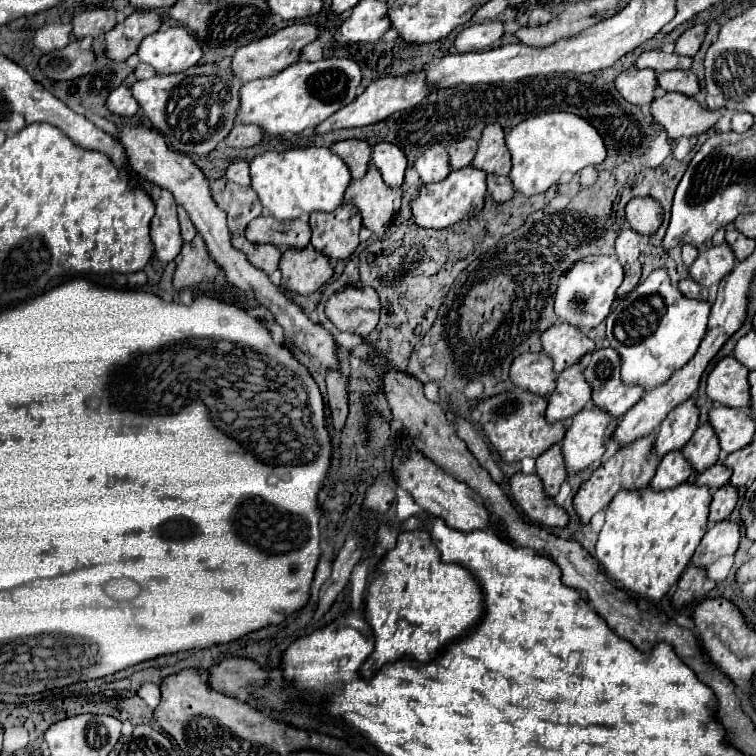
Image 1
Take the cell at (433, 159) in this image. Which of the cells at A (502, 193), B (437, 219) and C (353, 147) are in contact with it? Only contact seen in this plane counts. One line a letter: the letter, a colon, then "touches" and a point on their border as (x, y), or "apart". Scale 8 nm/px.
A: apart
B: touches (439, 180)
C: apart

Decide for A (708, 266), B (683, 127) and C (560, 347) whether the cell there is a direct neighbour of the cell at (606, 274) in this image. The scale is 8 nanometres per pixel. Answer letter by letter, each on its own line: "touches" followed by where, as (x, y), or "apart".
A: apart
B: apart
C: touches (572, 324)

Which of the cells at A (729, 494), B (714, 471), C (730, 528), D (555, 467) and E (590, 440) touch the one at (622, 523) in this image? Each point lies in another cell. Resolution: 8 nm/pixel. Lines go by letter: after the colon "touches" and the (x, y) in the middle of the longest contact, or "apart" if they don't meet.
A: touches (709, 508)
B: touches (704, 485)
C: touches (699, 543)
D: apart
E: apart

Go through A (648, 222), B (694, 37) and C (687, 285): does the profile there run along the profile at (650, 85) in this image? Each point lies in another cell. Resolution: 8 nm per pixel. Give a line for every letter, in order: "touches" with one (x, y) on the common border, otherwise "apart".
A: apart
B: apart
C: apart

